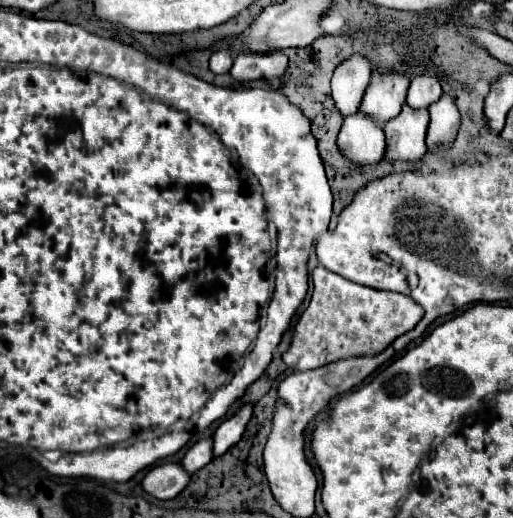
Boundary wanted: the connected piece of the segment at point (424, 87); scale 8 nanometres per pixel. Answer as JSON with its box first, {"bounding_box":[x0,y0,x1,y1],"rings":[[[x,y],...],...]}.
{"bounding_box":[407,74,443,108],"rings":[[[419,74],[409,84],[407,104],[415,106],[415,108],[429,108],[429,104],[439,100],[441,94],[443,94],[443,90],[441,90],[441,84],[435,76]]]}

